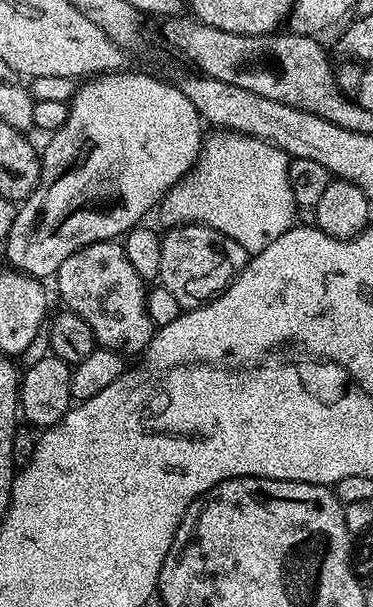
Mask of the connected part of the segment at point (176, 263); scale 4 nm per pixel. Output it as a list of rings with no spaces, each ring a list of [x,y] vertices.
[[[180,224],[162,236],[158,280],[167,288],[184,310],[207,304],[222,295],[246,266],[250,254],[232,238],[212,230],[206,224]]]

